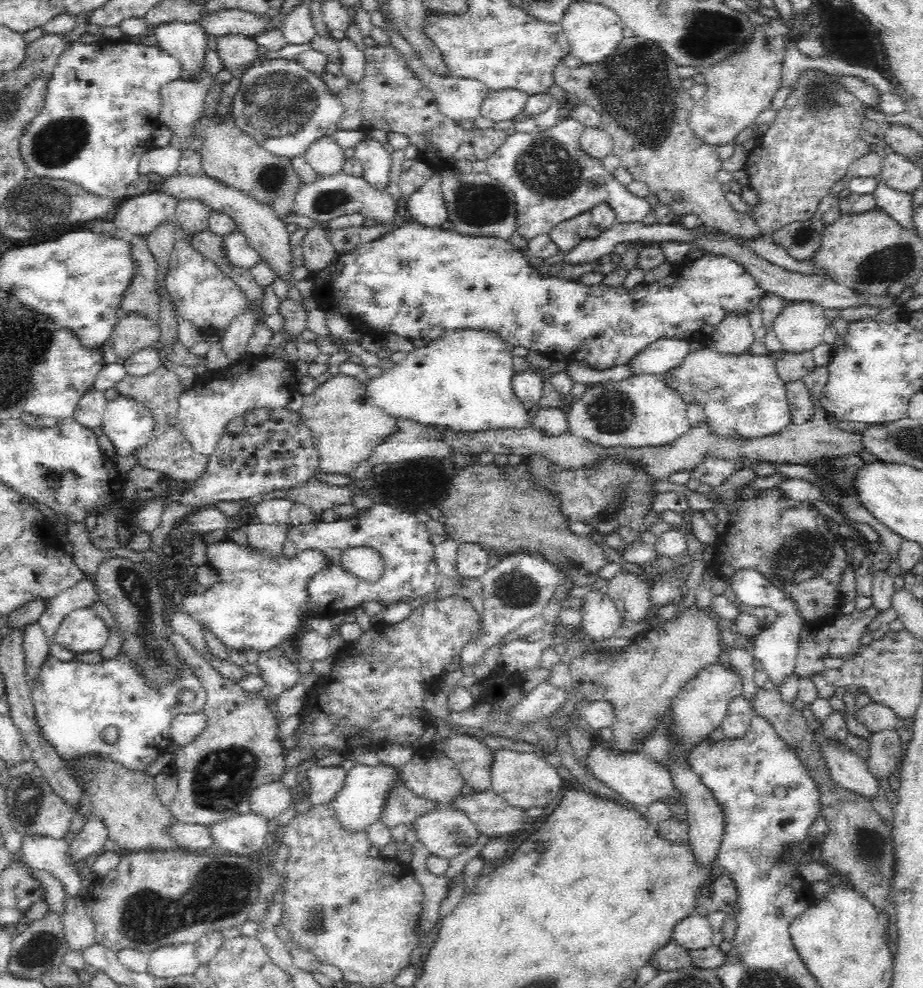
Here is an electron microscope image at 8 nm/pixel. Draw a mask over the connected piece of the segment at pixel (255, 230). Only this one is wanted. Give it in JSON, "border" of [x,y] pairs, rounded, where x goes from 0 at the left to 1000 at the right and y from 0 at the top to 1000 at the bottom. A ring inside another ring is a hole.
{"border":[[[223,177],[218,179],[184,179],[177,184],[177,194],[190,196],[193,200],[220,200],[220,203],[232,213],[238,213],[248,217],[256,224],[257,233],[260,234],[271,246],[271,249],[282,258],[283,263],[288,265],[299,280],[306,285],[319,285],[319,259],[322,255],[316,254],[314,238],[310,232],[311,227],[301,221],[299,214],[293,209],[257,195],[245,188],[234,186],[234,183]],[[317,255],[317,256],[316,256]]]}

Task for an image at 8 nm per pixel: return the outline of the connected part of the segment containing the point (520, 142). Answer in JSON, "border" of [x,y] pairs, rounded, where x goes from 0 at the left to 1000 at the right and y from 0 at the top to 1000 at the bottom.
{"border":[[[615,118],[607,121],[600,130],[585,136],[560,134],[550,137],[549,143],[527,163],[528,175],[556,194],[561,218],[560,236],[571,243],[584,237],[594,238],[602,228],[637,216],[648,207],[659,207],[667,220],[666,227],[670,228],[694,225],[704,215],[706,210],[699,199],[685,196],[678,187],[665,181],[662,174],[654,172],[649,162],[641,161],[631,154],[627,142],[633,131],[631,123]]]}

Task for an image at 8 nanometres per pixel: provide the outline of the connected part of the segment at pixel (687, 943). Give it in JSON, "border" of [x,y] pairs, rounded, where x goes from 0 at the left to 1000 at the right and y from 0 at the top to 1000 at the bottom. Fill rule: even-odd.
{"border":[[[750,923],[744,929],[738,930],[726,945],[726,953],[742,962],[763,962],[771,957],[771,937],[766,929]]]}

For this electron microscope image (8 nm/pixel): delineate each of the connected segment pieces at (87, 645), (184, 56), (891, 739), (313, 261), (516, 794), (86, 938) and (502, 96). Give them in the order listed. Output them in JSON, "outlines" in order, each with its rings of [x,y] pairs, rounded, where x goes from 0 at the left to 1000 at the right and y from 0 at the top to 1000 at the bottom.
{"outlines":[[[[93,614],[72,621],[56,645],[61,652],[82,662],[108,659],[115,652],[119,639],[100,615]]],[[[185,22],[168,28],[173,49],[195,64],[195,70],[210,84],[222,78],[222,57],[228,36],[215,23]]],[[[958,737],[940,747],[941,766],[939,776],[949,786],[972,784],[978,767],[980,752],[972,737]]],[[[345,229],[335,232],[324,256],[328,258],[328,268],[337,278],[355,271],[367,258],[352,234]]],[[[553,758],[535,759],[536,766],[532,779],[532,797],[542,807],[555,816],[572,820],[592,817],[600,808],[611,804],[610,789],[605,779],[595,773],[590,766],[581,761],[562,761]]],[[[89,907],[72,909],[70,922],[65,929],[75,963],[89,967],[105,954],[103,938],[93,925]]],[[[557,90],[530,92],[520,105],[519,117],[535,124],[543,121],[557,121],[564,115],[570,99],[572,99],[571,95]]]]}

